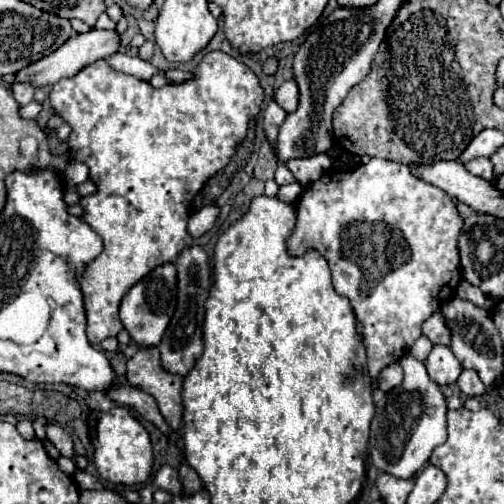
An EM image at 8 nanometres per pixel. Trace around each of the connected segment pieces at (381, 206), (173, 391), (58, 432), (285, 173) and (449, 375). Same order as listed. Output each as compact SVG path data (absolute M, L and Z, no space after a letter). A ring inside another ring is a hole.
M371 158L369 164L359 166L353 172L337 172L337 174L325 174L321 180L309 184L301 196L301 200L297 202L297 226L293 230L293 234L289 236L289 250L291 254L303 254L309 248L317 248L329 262L331 274L333 274L333 286L341 296L347 296L351 300L351 306L355 310L357 322L359 322L359 330L363 332L363 342L367 348L367 358L369 358L369 376L377 378L379 372L387 366L393 364L397 360L401 360L401 356L405 356L409 352L409 348L413 346L413 342L421 336L421 324L441 308L441 304L445 300L449 300L455 294L455 288L461 280L459 274L459 252L457 252L457 234L463 226L463 218L457 214L455 204L451 202L451 198L441 192L439 188L433 188L431 184L419 180L417 176L413 176L409 172L409 166L393 162L393 160L385 160L385 158Z
M141 348L131 360L127 360L127 382L133 388L149 392L157 400L159 410L173 432L181 428L183 378L161 368L157 348Z
M47 424L47 438L55 444L55 448L69 458L75 458L75 450L73 450L73 440L71 436L57 424Z
M279 164L279 168L277 168L277 172L275 172L275 180L277 180L277 184L279 186L283 186L283 184L293 184L293 182L297 182L295 180L295 176L291 174L291 170L285 166L285 164Z
M435 346L425 362L427 366L427 372L431 376L433 382L441 384L441 386L447 386L451 382L455 382L463 370L461 362L455 358L455 354L451 352L449 346Z

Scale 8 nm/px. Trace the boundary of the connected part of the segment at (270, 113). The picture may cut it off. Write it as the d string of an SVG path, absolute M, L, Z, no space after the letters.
M269 102L269 104L267 104L267 108L265 108L265 112L263 112L263 124L265 124L265 134L267 134L269 142L271 142L271 146L273 146L275 140L277 140L277 132L279 132L281 122L285 120L285 116L287 116L285 110L279 108L275 102Z

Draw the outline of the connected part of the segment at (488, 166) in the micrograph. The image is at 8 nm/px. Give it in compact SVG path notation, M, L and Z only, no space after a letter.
M475 158L467 164L467 170L475 176L481 176L485 180L491 180L493 178L493 164L489 158Z

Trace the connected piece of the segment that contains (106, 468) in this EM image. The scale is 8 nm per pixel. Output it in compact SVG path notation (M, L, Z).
M113 406L101 420L97 430L97 446L95 446L95 468L103 480L113 484L141 484L149 478L153 466L153 450L147 430L131 416L125 406Z

